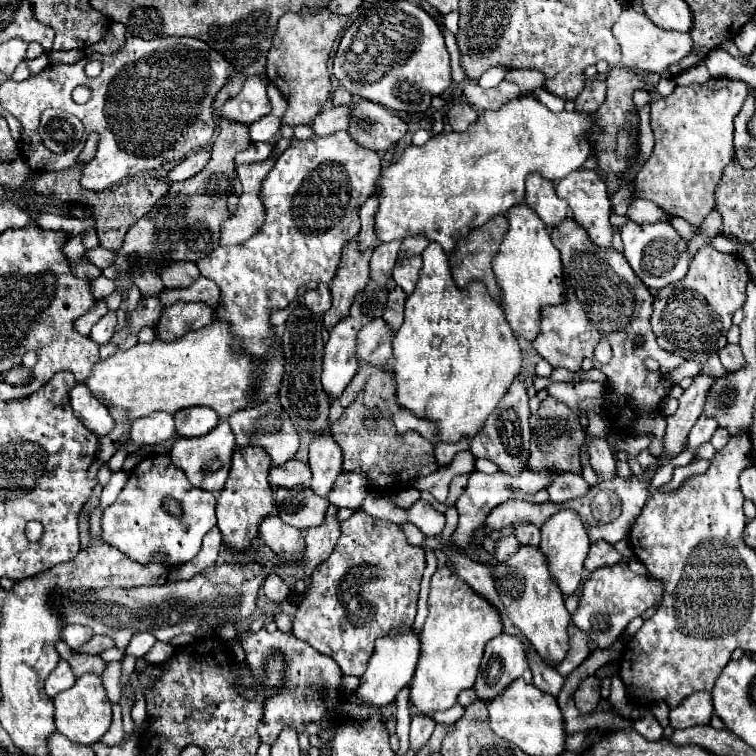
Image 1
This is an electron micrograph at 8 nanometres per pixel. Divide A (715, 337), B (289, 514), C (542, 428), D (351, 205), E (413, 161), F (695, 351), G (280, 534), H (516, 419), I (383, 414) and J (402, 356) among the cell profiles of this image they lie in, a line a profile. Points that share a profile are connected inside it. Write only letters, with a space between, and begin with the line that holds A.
A F
B
C
D
E
G
H
I
J

